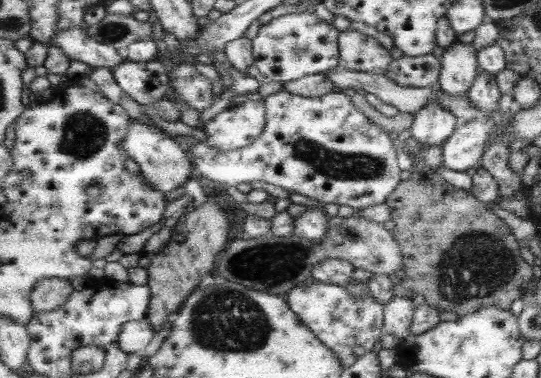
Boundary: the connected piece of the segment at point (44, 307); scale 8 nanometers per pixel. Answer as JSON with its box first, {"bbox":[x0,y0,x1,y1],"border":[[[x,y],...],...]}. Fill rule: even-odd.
{"bbox":[31,277,74,313],"border":[[[48,277],[42,279],[31,293],[31,302],[34,313],[54,311],[64,305],[74,293],[68,278]]]}

